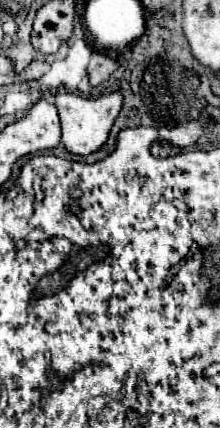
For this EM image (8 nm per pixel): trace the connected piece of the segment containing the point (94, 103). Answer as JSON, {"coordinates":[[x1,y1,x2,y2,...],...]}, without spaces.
{"coordinates":[[59,93,55,97,55,105,59,111,61,129,63,129,63,147,73,155,85,157,89,153,99,151,105,145,113,123,119,117,123,97,121,97,121,93,109,93,99,99,85,99,75,93]]}

